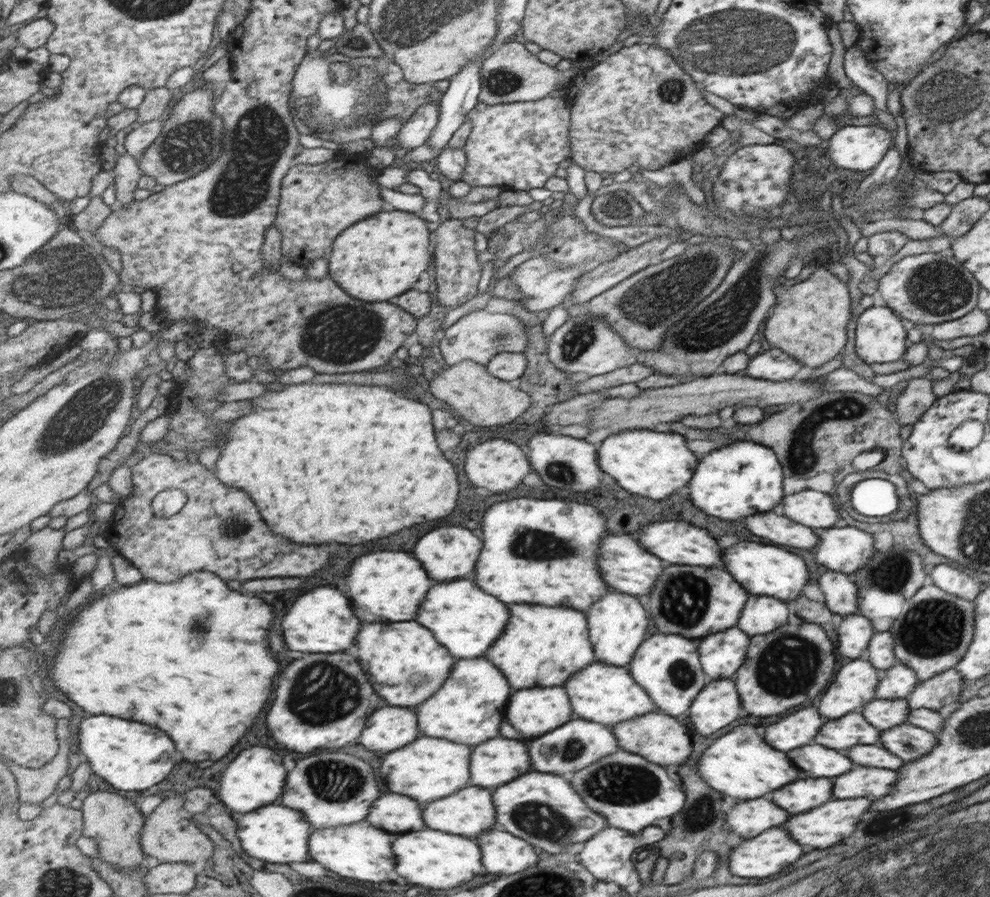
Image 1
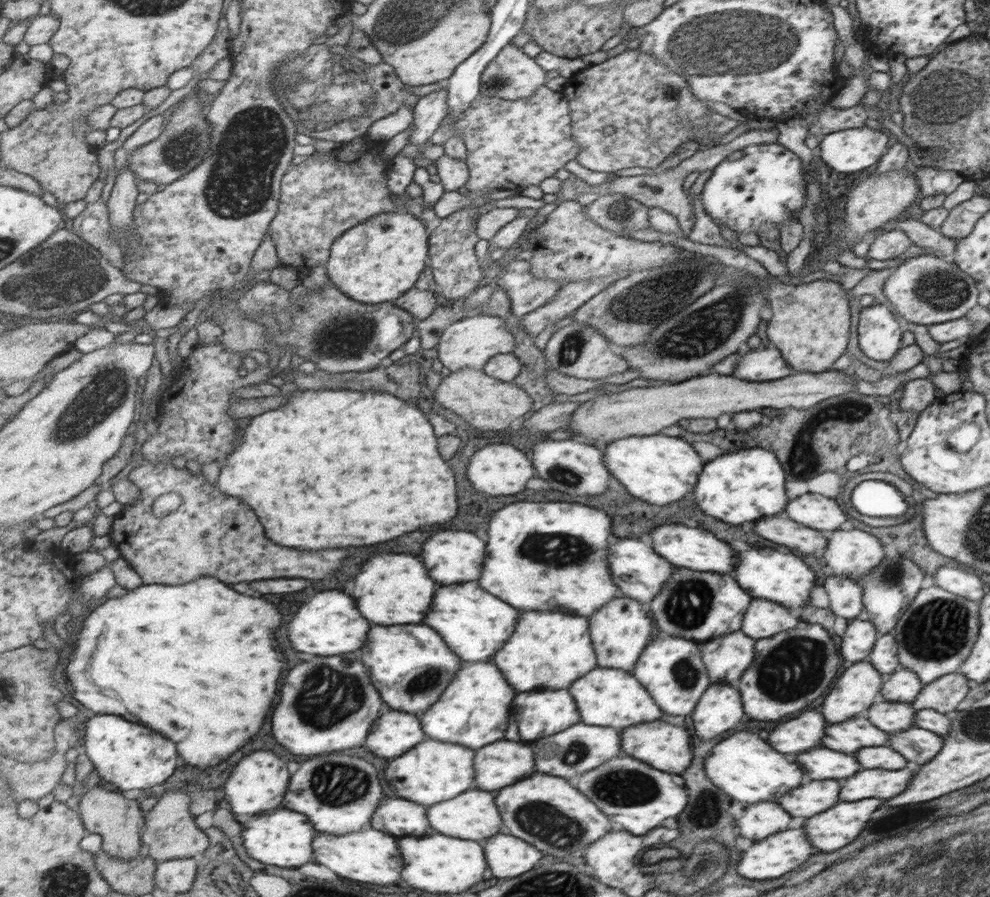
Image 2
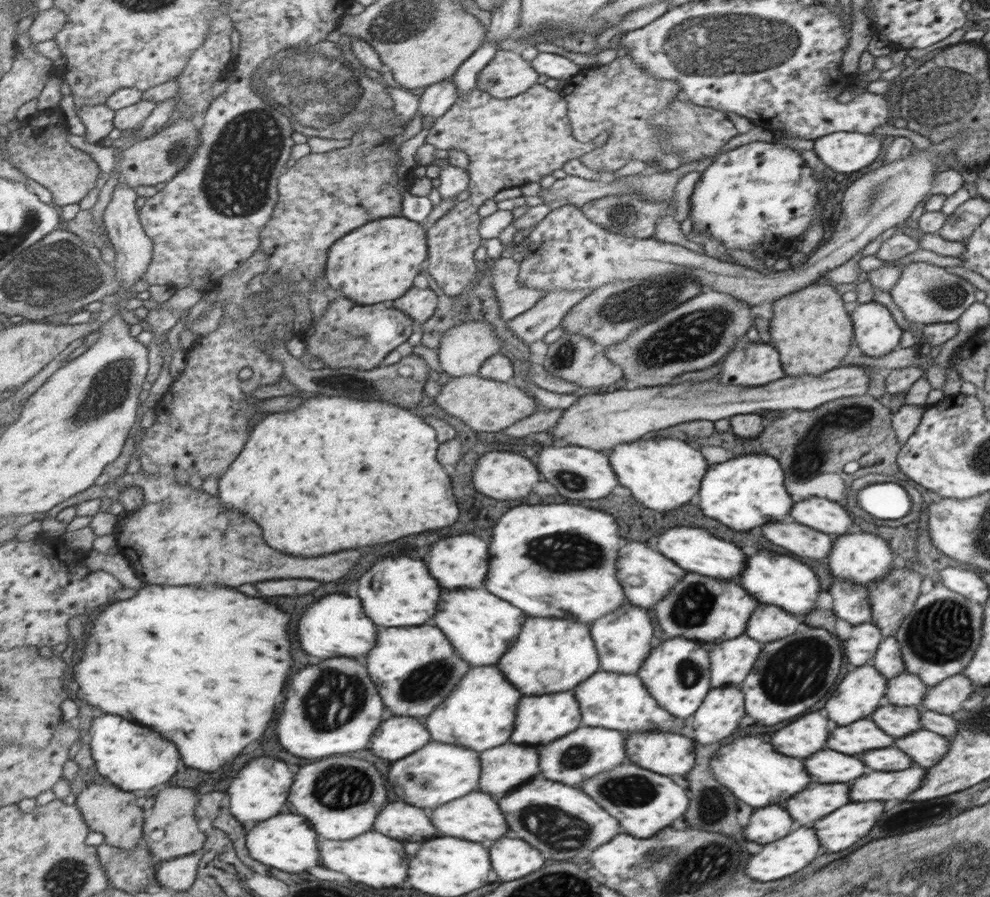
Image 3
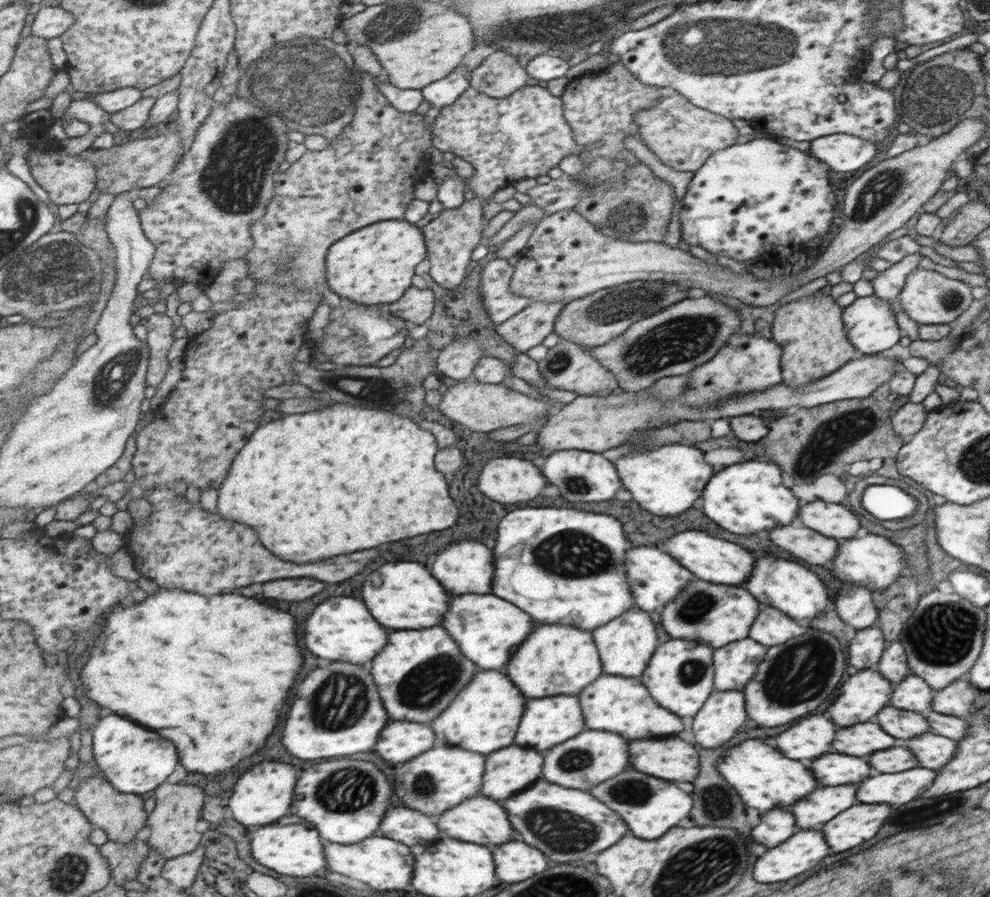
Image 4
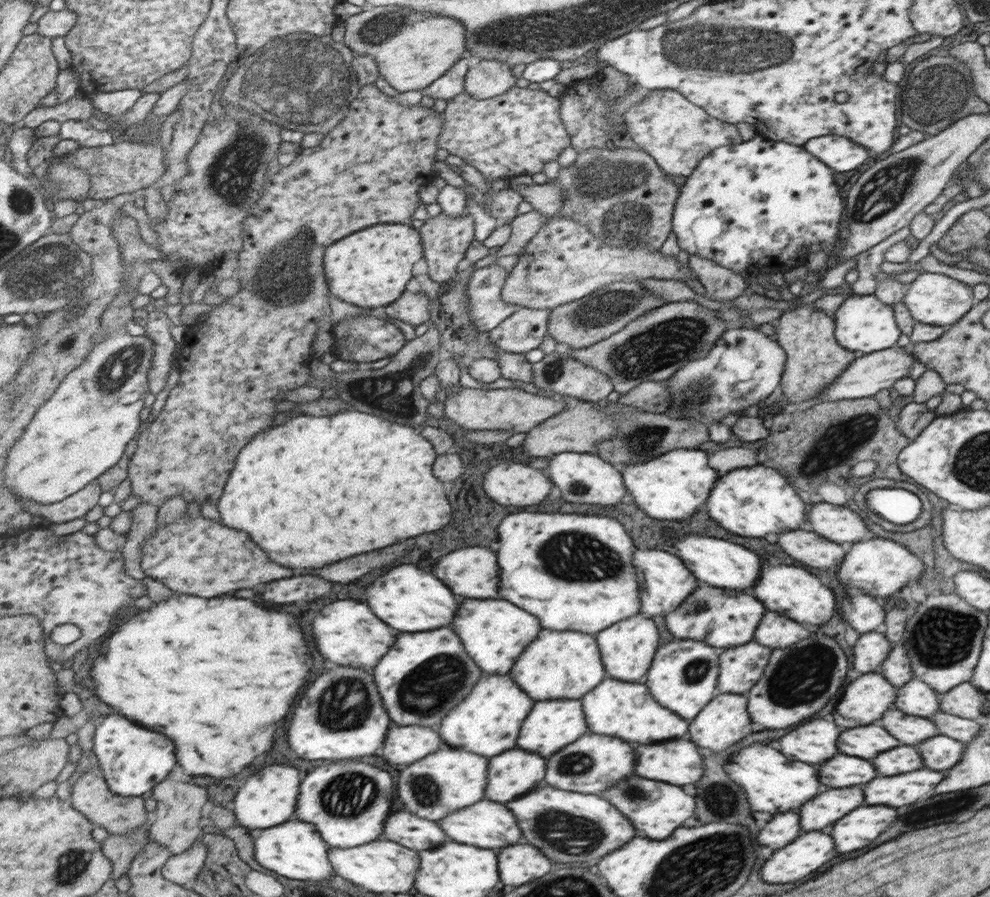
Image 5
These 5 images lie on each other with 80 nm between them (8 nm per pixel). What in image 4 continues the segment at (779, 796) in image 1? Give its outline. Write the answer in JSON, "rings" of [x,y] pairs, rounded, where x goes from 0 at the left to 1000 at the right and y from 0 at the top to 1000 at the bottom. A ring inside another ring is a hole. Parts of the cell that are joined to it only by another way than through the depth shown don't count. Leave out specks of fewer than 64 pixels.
{"rings":[[[852,874],[843,878],[835,876],[819,883],[815,892],[807,892],[807,896],[799,901],[799,905],[803,905],[803,914],[807,914],[807,923],[823,923],[825,919],[833,919],[847,905],[866,896],[864,878],[866,874]]]}

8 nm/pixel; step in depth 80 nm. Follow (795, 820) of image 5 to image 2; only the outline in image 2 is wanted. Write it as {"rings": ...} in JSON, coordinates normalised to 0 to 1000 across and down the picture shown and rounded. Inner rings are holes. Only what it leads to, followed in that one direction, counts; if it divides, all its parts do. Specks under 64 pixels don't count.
{"rings":[[[767,894],[755,899],[742,919],[751,934],[771,936],[773,932],[793,925],[797,919],[797,907],[781,894]]]}

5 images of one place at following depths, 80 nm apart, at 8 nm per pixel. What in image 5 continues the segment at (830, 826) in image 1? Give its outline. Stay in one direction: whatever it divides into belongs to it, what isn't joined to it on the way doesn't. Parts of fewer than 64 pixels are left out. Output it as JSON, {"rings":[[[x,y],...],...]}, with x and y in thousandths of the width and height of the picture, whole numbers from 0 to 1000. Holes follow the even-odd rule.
{"rings":[[[896,899],[864,901],[860,910],[852,910],[852,914],[843,919],[843,928],[839,928],[839,932],[843,932],[847,950],[862,950],[884,936],[904,912],[906,912],[904,901]]]}

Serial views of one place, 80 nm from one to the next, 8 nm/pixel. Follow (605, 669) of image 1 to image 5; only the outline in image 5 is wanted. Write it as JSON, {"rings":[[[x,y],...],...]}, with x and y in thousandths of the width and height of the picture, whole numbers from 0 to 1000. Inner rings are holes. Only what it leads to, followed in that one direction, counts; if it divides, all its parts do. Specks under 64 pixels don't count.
{"rings":[[[610,755],[603,766],[593,771],[588,778],[589,794],[593,794],[593,807],[597,807],[597,816],[621,821],[625,825],[643,827],[643,829],[656,829],[656,827],[668,827],[686,823],[694,816],[694,805],[688,803],[677,790],[667,786],[648,760],[627,760],[622,756]]]}

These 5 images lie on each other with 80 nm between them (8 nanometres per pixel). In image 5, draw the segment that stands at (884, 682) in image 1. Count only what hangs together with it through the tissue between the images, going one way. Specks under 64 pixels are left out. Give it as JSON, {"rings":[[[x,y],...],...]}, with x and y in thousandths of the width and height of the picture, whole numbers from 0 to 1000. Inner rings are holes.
{"rings":[[[921,755],[906,768],[908,794],[938,800],[949,789],[948,774],[934,759]]]}

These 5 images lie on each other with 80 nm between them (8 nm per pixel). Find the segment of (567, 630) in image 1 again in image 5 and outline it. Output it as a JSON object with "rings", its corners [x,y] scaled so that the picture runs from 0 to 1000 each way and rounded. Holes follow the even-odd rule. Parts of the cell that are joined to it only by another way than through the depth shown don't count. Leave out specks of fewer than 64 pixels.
{"rings":[[[548,702],[548,709],[544,709],[544,713],[540,713],[540,718],[536,718],[536,722],[532,722],[532,727],[528,729],[528,736],[524,736],[524,740],[520,740],[520,749],[516,749],[518,758],[538,778],[538,780],[561,780],[561,778],[589,778],[595,769],[603,766],[611,755],[611,742],[608,740],[607,728],[604,726],[603,715],[600,708],[577,703],[569,705],[569,702]]]}

